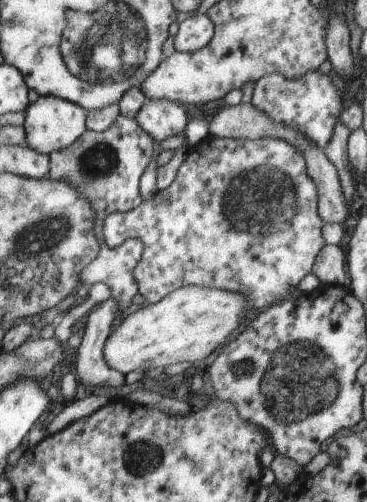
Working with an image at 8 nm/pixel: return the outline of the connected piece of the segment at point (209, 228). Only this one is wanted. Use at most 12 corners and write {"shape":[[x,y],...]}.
{"shape":[[211,137],[105,217],[153,304],[182,286],[247,313],[298,294],[326,245],[306,159]]}

